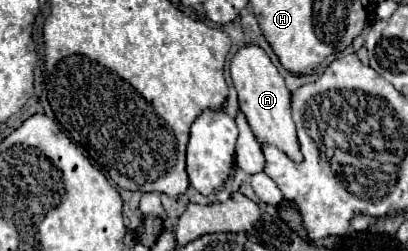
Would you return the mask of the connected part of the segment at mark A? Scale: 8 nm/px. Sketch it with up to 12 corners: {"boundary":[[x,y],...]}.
{"boundary":[[242,45],[230,75],[256,141],[302,161],[290,91],[268,53]]}

